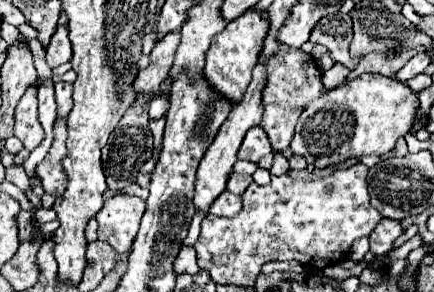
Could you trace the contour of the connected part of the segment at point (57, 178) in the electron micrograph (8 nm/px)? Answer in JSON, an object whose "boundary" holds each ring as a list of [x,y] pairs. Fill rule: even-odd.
{"boundary":[[[66,117],[56,119],[54,123],[54,143],[47,155],[38,163],[36,173],[42,179],[42,187],[46,193],[62,195],[66,185],[66,174],[64,173],[61,160],[67,152],[66,148]]]}

